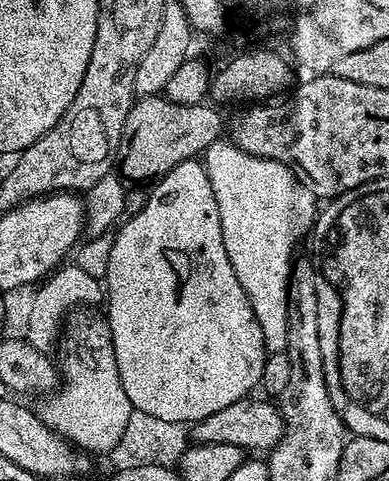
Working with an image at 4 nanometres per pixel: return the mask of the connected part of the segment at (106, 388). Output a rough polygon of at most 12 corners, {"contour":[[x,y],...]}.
{"contour":[[68,316],[62,382],[38,414],[81,451],[112,453],[134,408],[108,320]]}

